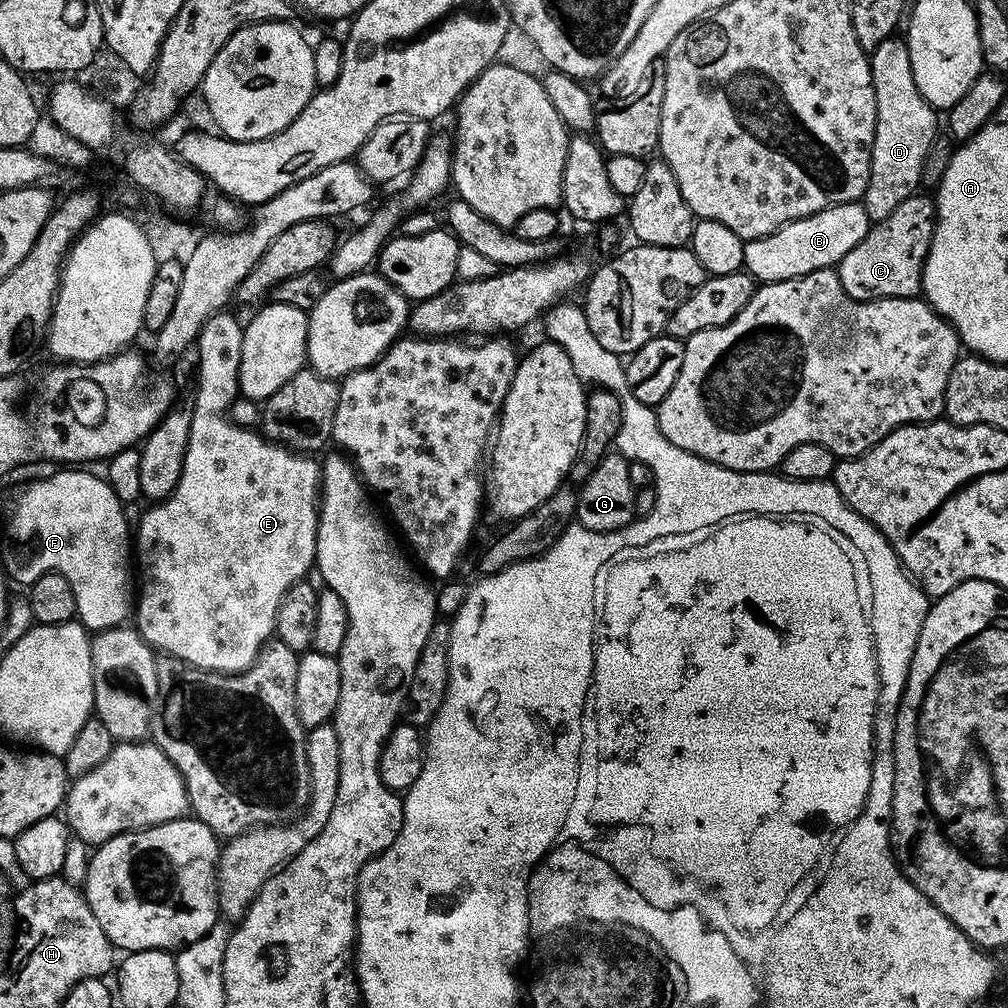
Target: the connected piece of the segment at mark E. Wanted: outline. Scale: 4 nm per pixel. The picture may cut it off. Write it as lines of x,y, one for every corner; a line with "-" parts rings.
221,310
207,320
207,322
200,328
200,335
196,338
194,345
194,353
200,361
196,364
196,401
190,404
192,409
192,425
190,426
190,438
188,439
188,445
186,446
186,454
184,455
184,461
182,462
182,474
178,478
178,486
174,486
174,490
168,497
162,502
156,502
151,505
152,508
143,513
140,517
140,523
135,525
134,528
134,560
140,563
140,584
138,580
138,599
134,604
134,627
137,632
140,633
147,644
152,645
153,649
157,653
172,656
176,660
183,660
185,664
192,664
195,668
205,668
207,672
227,672
229,674
237,674
239,672
245,672
253,662
256,661
256,655
259,654
260,649
268,643
269,640
273,639
276,630
276,614
280,609
280,603
284,600
284,595
297,584
300,580
305,579
309,574
308,571
313,571
316,562
316,527
320,521
320,513
318,511
318,505
320,503
320,464
317,463
311,455
301,454
293,449
285,448
283,444
274,444
271,440
265,438
259,431
250,428
239,428
237,424
233,424
228,419
227,413
228,405
236,399
240,390
240,363
242,362
242,338
244,337
244,329
241,321
236,321
234,317
228,313
228,310

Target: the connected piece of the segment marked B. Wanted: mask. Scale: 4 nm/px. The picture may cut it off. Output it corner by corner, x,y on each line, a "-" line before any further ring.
863,203
835,204
806,218
792,220
774,229
769,236
754,238
744,245
743,271
760,284
793,280
814,270
835,268
862,238
866,238
870,221

